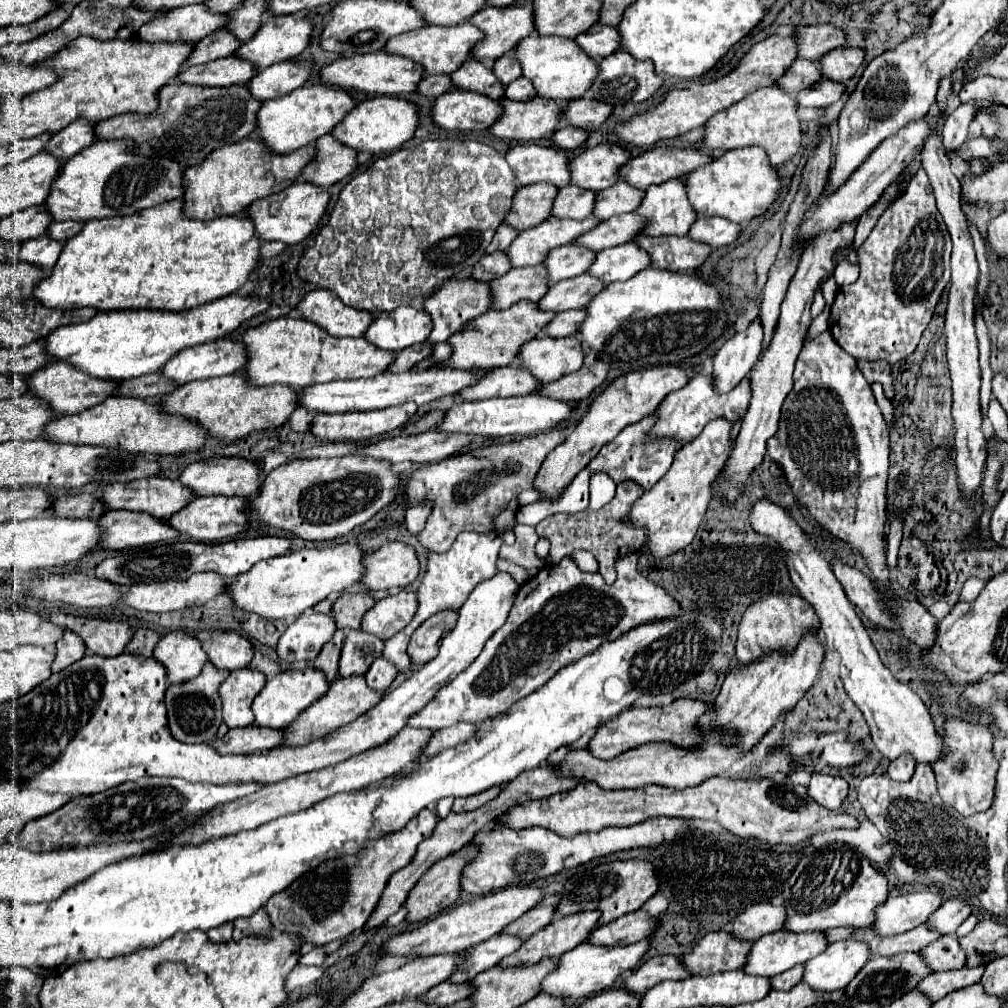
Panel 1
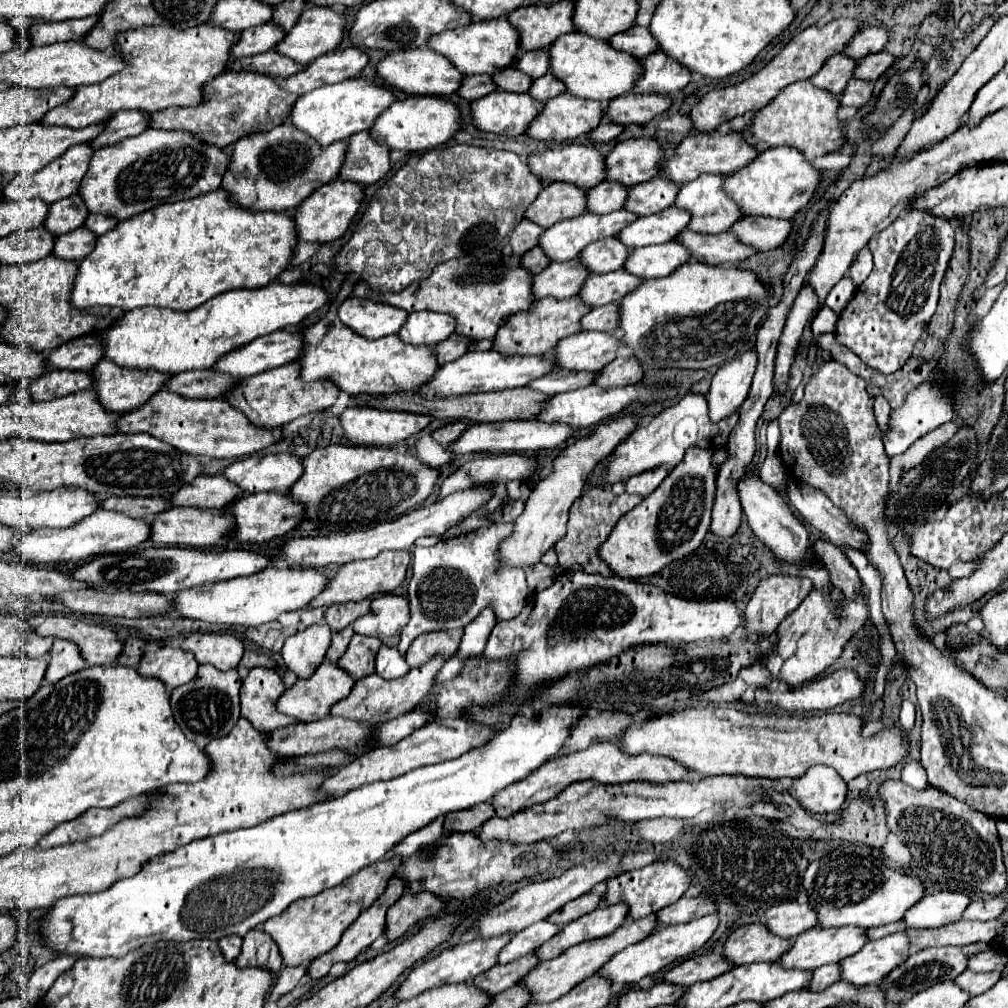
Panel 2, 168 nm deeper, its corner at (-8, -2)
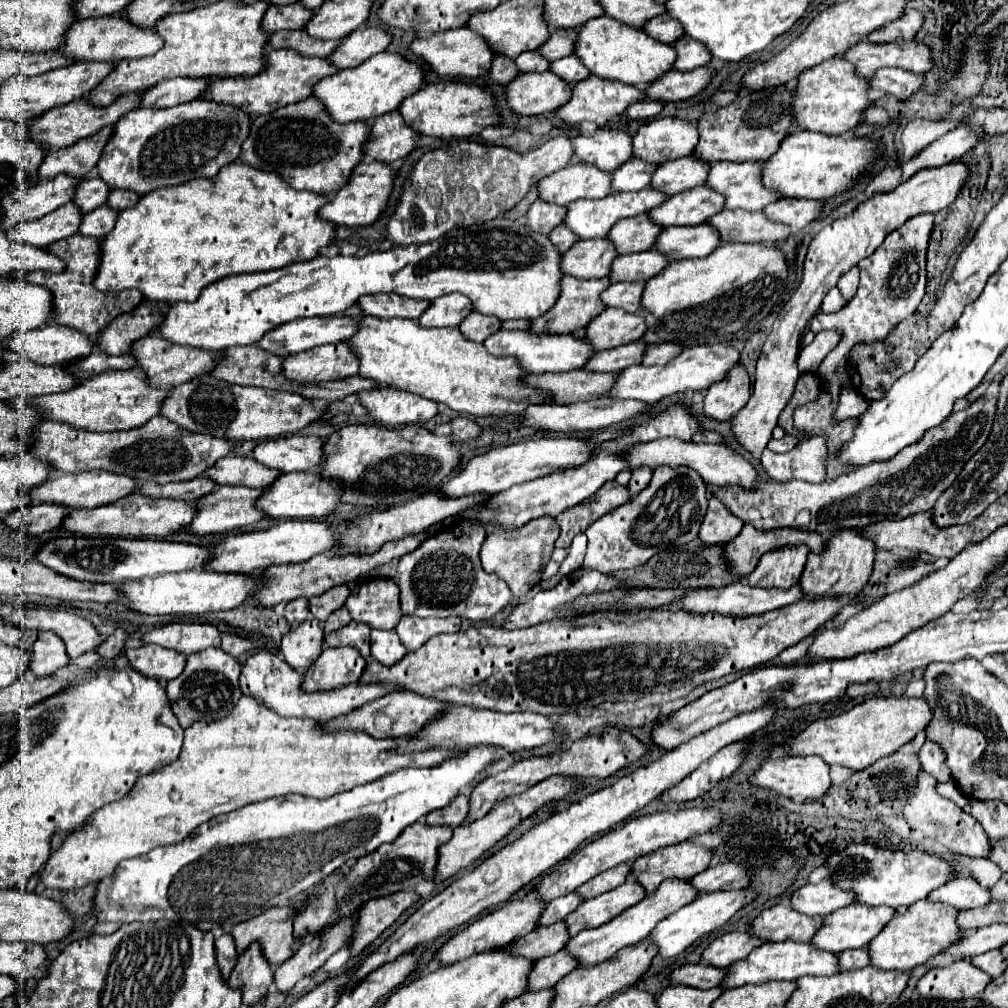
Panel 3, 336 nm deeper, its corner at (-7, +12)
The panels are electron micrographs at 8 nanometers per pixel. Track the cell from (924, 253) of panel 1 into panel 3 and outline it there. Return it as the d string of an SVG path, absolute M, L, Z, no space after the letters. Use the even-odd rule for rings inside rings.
M923 213L917 217L911 217L905 225L891 231L885 241L875 249L873 255L867 259L861 259L857 263L861 271L861 283L857 295L837 313L823 313L819 311L813 319L809 329L813 333L819 333L823 329L841 329L843 337L841 343L825 357L819 369L821 375L829 375L835 371L835 365L843 365L847 361L847 353L857 343L871 343L877 339L887 337L887 333L903 319L913 315L925 295L925 253L927 243L933 231L933 215Z

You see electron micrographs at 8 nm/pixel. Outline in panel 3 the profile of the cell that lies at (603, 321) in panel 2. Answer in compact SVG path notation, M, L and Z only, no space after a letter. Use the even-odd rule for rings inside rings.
M621 281L613 283L609 289L601 293L601 299L607 307L621 307L629 313L641 311L641 295L643 295L643 281Z

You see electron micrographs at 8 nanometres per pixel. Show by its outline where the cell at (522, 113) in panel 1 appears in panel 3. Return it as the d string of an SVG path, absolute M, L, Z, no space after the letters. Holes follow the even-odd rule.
M591 75L587 81L579 81L573 87L573 97L569 103L565 103L559 111L555 111L555 115L567 123L581 123L581 121L593 121L599 127L603 127L605 123L609 123L613 117L623 117L623 113L627 113L627 109L637 103L643 101L645 91L639 91L633 85L625 85L621 81L611 81L611 79L601 79Z

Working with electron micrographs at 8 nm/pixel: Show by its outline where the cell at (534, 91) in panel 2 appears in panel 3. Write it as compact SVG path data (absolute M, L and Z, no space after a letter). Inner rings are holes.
M575 55L563 57L563 59L559 59L559 61L553 61L553 63L551 63L551 71L557 73L559 77L563 77L563 79L569 81L569 83L579 83L579 81L583 81L583 79L587 79L587 77L591 75L589 69L587 69L587 67L581 63L581 59L575 57Z

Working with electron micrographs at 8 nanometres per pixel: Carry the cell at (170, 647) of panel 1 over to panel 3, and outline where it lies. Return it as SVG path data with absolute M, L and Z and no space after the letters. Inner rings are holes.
M143 645L137 649L127 649L125 655L129 659L129 665L137 673L153 679L167 679L167 681L183 673L187 659L183 653L175 653L173 649L163 649L159 645Z

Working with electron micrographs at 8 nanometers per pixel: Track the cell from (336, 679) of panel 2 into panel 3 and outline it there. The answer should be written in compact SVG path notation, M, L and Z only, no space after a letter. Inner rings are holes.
M327 647L309 667L303 689L319 691L319 689L337 689L339 685L357 683L363 675L367 661L361 657L355 647Z

